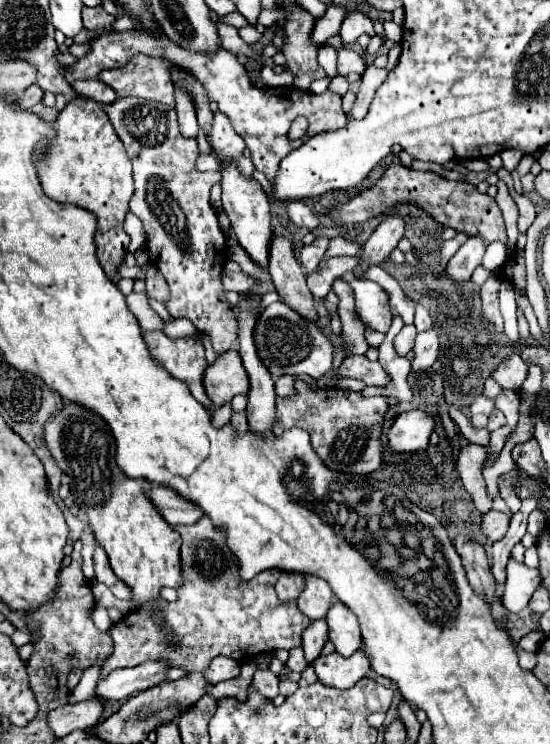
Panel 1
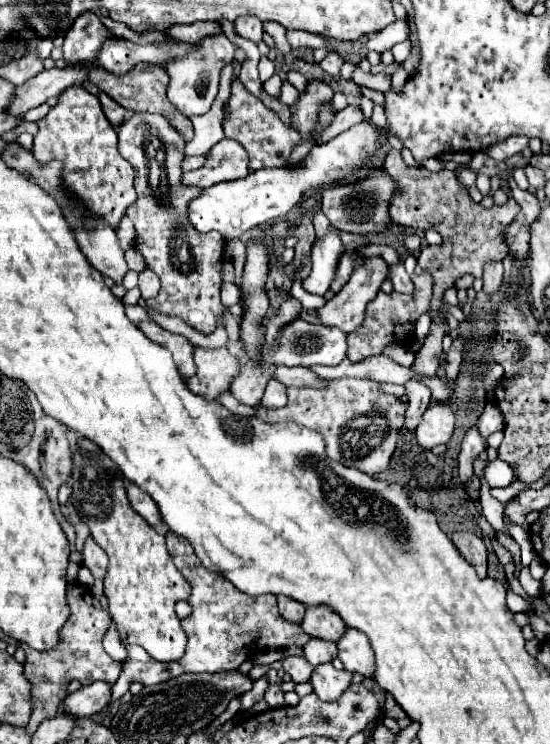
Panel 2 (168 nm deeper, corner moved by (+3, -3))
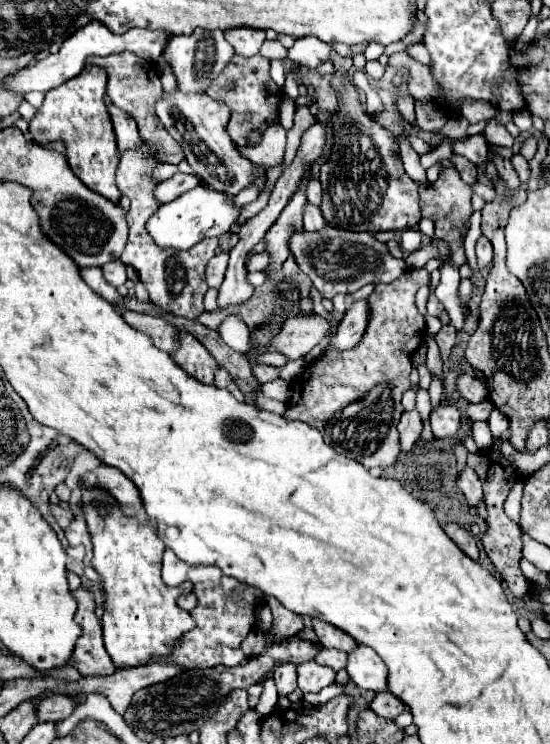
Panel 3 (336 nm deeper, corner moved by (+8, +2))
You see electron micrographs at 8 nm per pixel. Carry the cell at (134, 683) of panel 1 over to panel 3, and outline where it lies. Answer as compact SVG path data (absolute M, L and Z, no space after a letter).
M51 694L37 702L37 720L39 722L59 722L67 718L75 710L75 700L63 694Z

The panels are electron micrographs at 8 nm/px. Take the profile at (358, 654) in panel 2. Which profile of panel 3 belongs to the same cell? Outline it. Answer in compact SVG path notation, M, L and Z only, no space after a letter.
M359 644L347 662L349 678L363 690L383 692L387 690L387 666L385 662L367 646Z

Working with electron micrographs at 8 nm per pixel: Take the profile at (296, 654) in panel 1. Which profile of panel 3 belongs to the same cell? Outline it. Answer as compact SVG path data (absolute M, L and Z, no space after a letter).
M287 662L287 664L279 664L273 672L273 680L277 686L277 692L281 696L291 694L297 688L297 672L295 672L295 664Z

